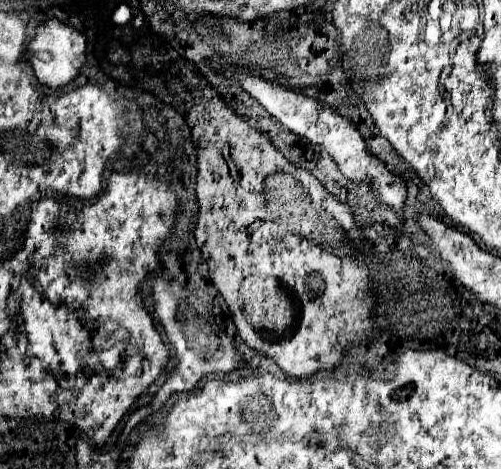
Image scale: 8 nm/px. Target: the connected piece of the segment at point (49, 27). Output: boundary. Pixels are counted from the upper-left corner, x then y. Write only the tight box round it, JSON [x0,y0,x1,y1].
[28,20,86,88]

